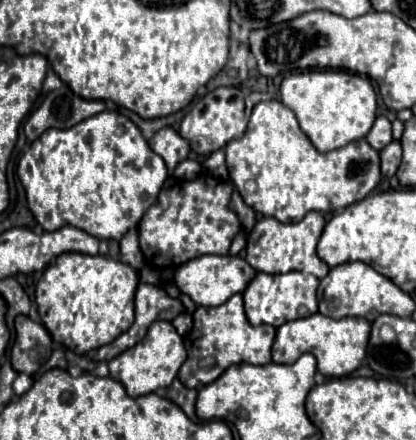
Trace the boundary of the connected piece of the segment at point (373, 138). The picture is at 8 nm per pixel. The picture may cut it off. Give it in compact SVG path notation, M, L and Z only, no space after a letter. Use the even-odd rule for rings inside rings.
M378 116L376 122L374 122L374 126L372 126L372 130L368 132L366 140L368 140L368 144L374 150L382 150L386 144L390 144L392 142L392 128L390 128L388 118Z

